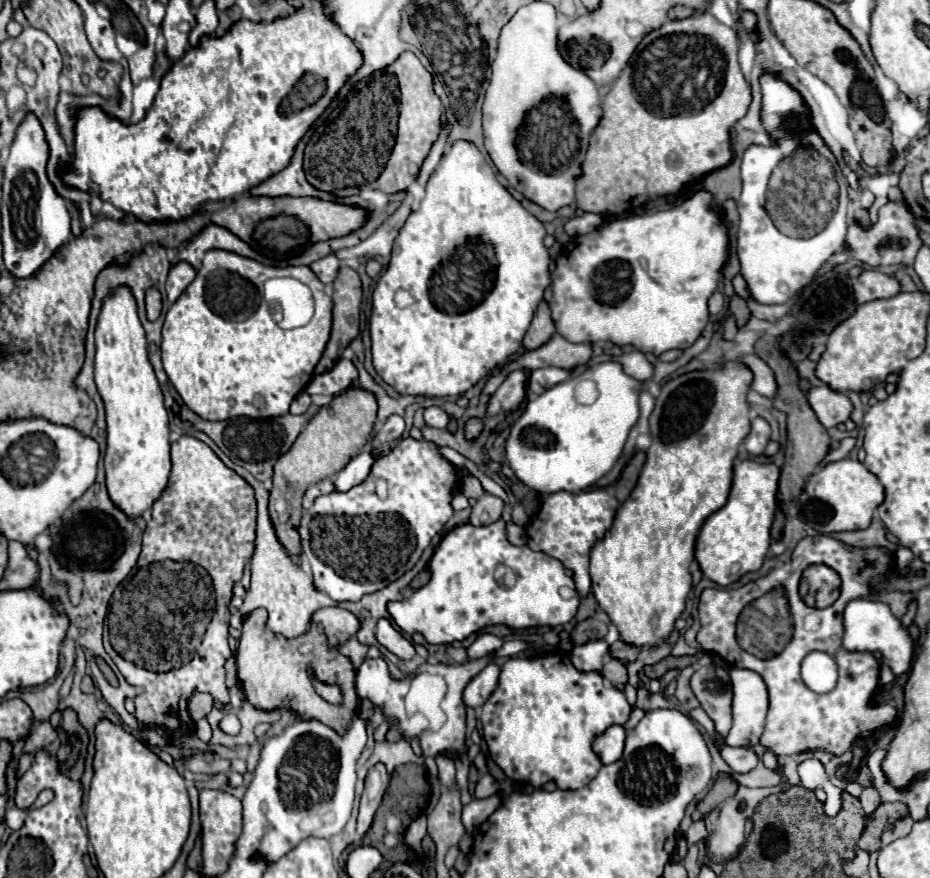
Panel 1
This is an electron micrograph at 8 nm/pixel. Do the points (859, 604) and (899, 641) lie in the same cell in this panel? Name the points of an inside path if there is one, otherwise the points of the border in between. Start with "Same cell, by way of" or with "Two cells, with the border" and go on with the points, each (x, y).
Same cell, by way of (879, 624)

